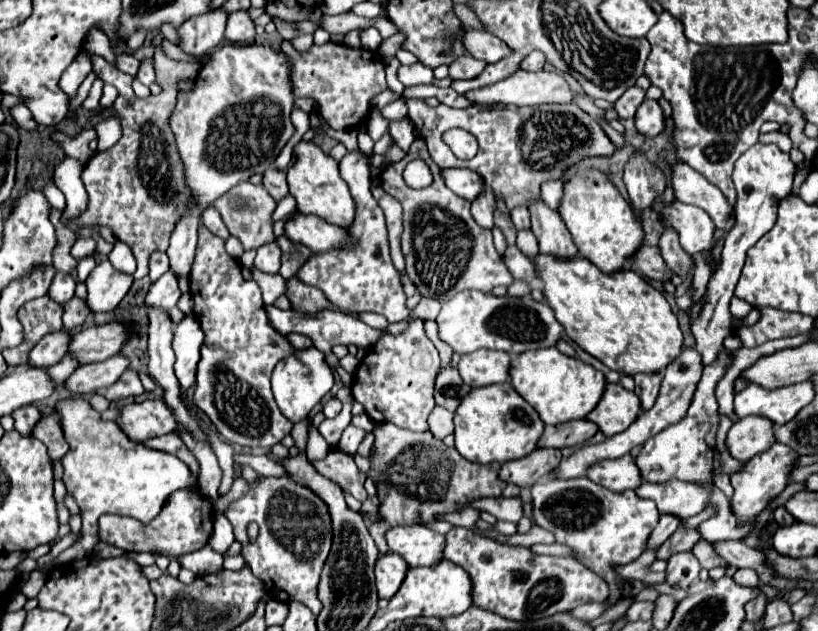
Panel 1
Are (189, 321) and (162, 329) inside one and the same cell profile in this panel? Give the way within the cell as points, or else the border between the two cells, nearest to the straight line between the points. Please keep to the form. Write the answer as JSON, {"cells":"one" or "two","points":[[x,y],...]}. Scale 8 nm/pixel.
{"cells":"two","points":[[174,324],[174,338],[172,341],[172,347],[176,356],[174,371],[177,375],[180,387]]}

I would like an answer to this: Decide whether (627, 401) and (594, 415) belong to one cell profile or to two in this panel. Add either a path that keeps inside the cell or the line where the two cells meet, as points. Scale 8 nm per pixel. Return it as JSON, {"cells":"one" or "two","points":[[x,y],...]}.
{"cells":"one","points":[[597,419]]}

